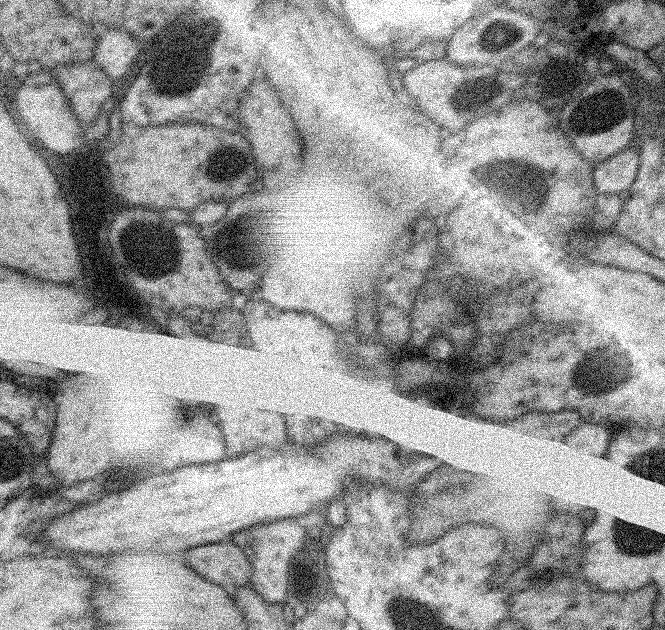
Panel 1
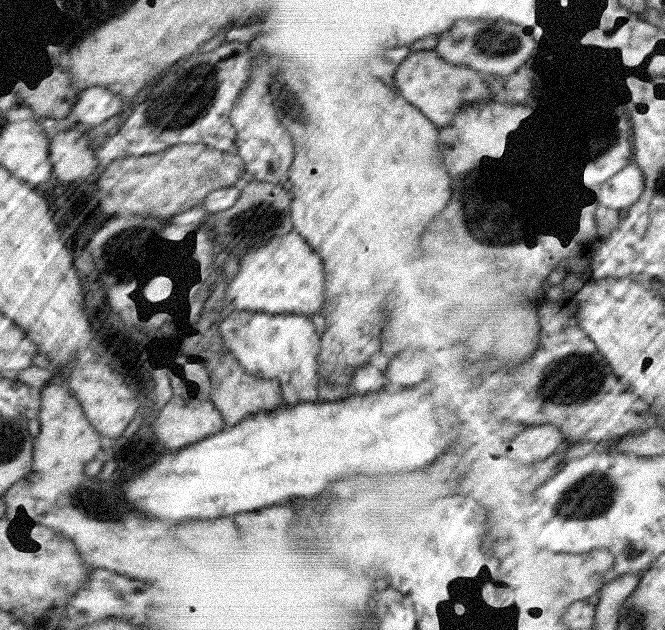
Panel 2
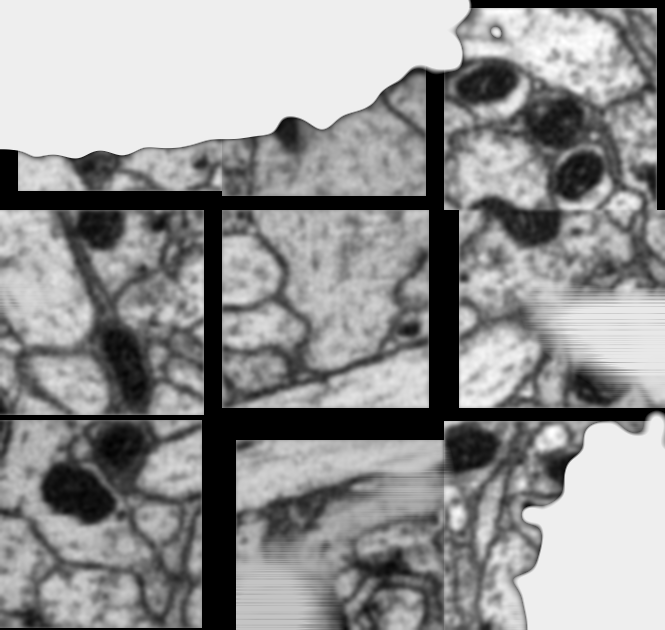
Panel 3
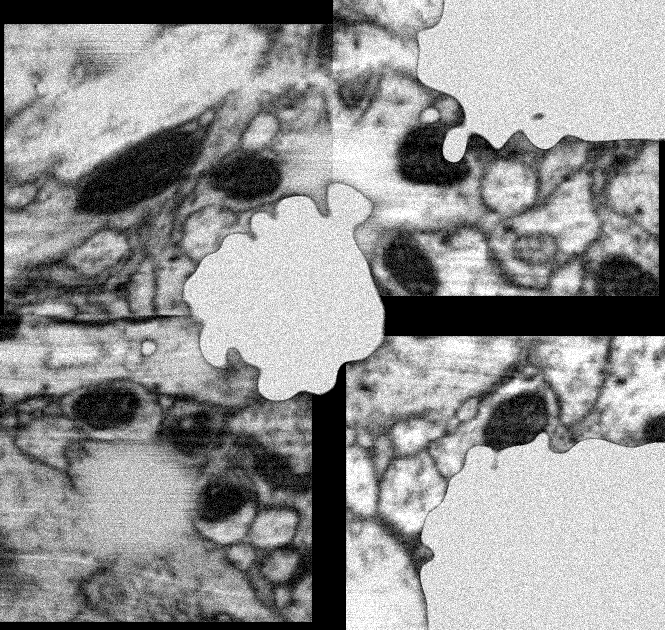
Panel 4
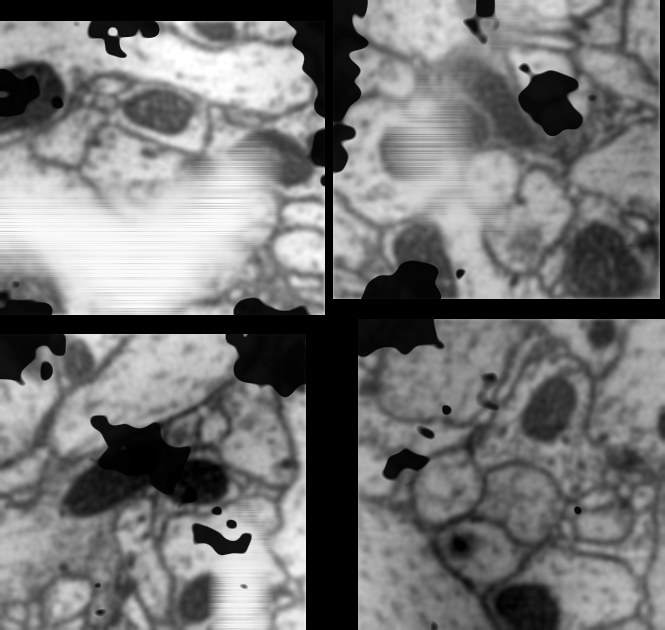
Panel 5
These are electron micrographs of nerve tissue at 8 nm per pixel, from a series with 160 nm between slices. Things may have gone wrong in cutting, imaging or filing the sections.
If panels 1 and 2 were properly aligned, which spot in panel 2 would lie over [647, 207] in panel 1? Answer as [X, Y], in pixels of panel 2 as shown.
[647, 223]

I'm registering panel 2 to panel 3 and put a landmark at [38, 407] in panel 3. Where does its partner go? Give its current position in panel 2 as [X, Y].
[62, 433]

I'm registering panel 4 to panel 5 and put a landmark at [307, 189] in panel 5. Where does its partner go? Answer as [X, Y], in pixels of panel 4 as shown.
[286, 493]

